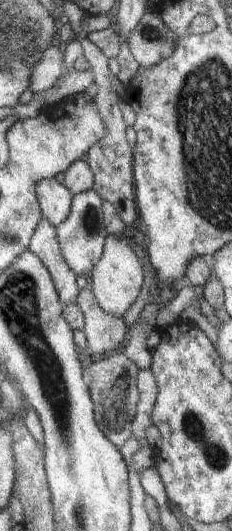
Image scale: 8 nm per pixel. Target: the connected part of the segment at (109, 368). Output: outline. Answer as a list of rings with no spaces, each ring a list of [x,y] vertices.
[[[124,353],[114,354],[110,358],[102,358],[90,364],[87,375],[87,387],[93,402],[94,418],[100,432],[119,449],[133,436],[132,421],[137,411],[139,390],[137,387],[137,366],[124,356]]]

